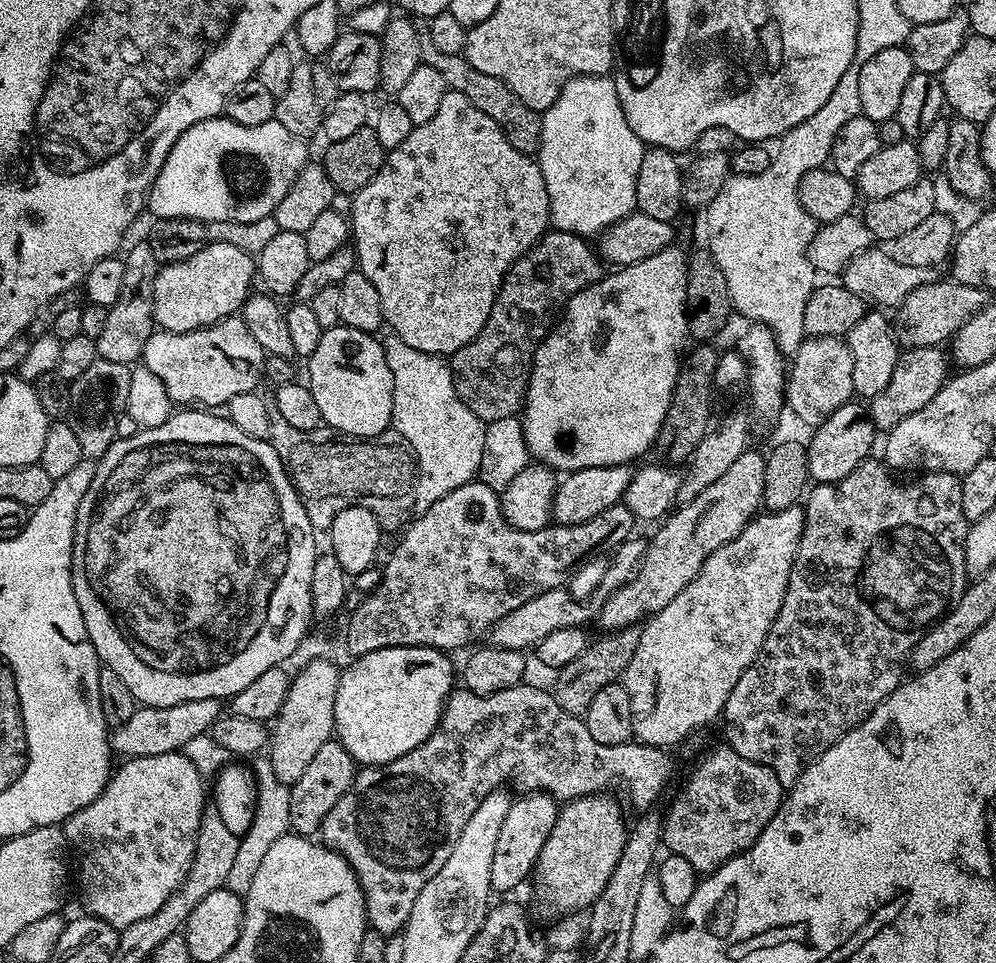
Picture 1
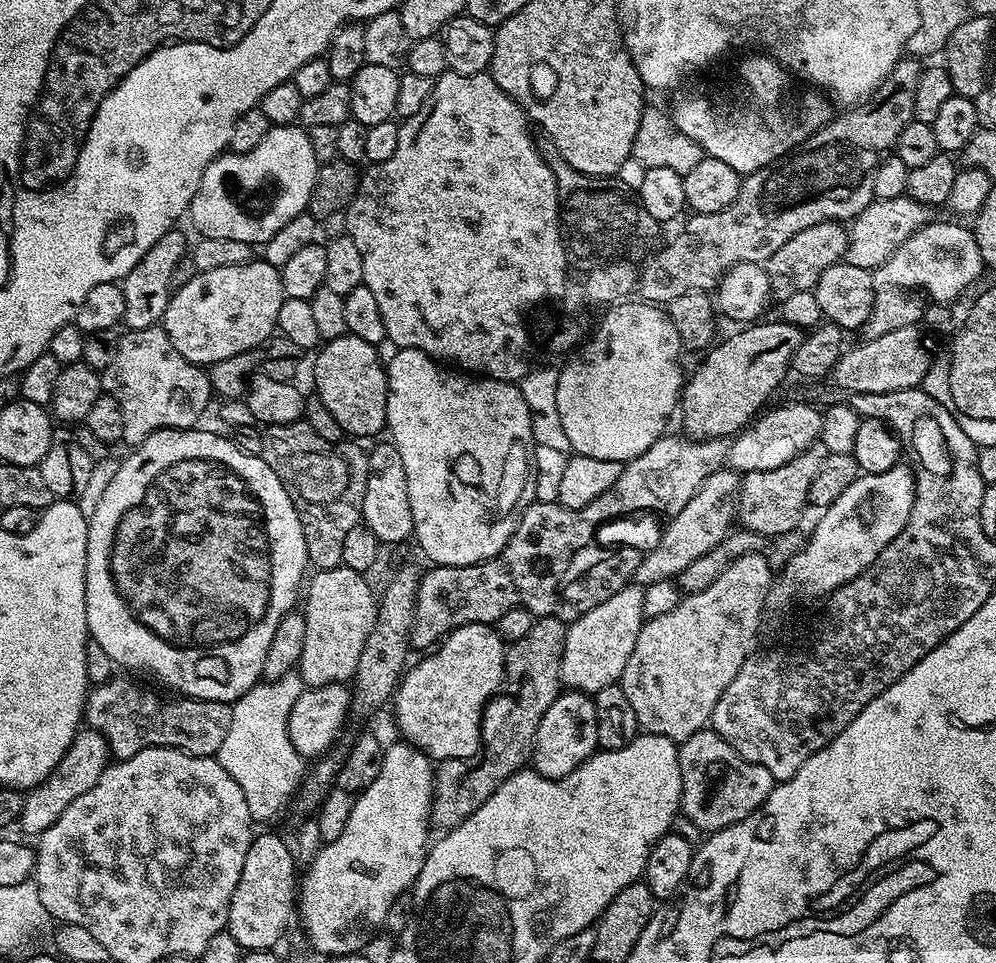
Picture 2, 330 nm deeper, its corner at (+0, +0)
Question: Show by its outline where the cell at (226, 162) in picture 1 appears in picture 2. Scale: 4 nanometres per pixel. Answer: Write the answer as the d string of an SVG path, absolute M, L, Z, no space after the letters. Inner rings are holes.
M269 127L266 138L254 150L221 154L208 163L191 202L190 217L201 237L234 238L234 242L263 246L286 222L309 207L317 171L314 146L310 146L303 127Z

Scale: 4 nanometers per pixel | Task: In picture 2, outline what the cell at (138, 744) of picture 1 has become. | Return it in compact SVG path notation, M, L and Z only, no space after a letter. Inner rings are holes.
M81 727L76 737L70 742L66 754L62 754L62 762L58 762L58 766L54 766L51 774L24 796L18 828L29 832L32 838L39 837L41 832L54 826L54 822L58 822L58 814L62 814L62 810L66 810L66 806L70 806L74 798L86 794L86 790L90 790L94 782L98 782L98 778L109 763L110 753L106 738L102 738L102 734L98 734L90 727Z

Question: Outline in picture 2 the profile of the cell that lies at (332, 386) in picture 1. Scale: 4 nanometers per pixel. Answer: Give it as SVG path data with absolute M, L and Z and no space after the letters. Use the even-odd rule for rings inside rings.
M345 334L337 340L327 341L319 352L320 357L317 355L314 360L314 388L320 391L319 403L349 433L374 427L376 419L385 415L388 399L388 378L385 365L382 360L380 364L380 356L376 353L379 351L373 345L362 342L362 338Z

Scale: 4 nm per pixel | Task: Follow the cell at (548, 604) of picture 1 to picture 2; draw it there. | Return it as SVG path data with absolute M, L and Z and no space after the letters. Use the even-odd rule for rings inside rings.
M731 470L709 474L694 498L690 498L690 502L686 502L686 506L682 506L682 510L678 510L678 514L663 525L658 546L639 557L641 560L636 568L634 564L635 583L643 586L678 578L682 570L690 566L690 562L702 558L706 550L714 550L714 546L718 546L718 542L728 535L737 519L736 501L740 499L740 482L741 477Z

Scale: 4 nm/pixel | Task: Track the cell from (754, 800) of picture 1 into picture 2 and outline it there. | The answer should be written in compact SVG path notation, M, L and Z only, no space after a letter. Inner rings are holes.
M695 732L693 736L682 741L679 749L678 766L682 770L680 811L683 818L700 829L701 833L711 834L726 826L734 826L734 822L742 822L742 818L758 810L758 806L762 806L762 802L766 802L766 798L772 793L774 781L770 770L766 770L766 766L758 766L742 758L742 754L738 754L734 746L726 743L717 732Z

